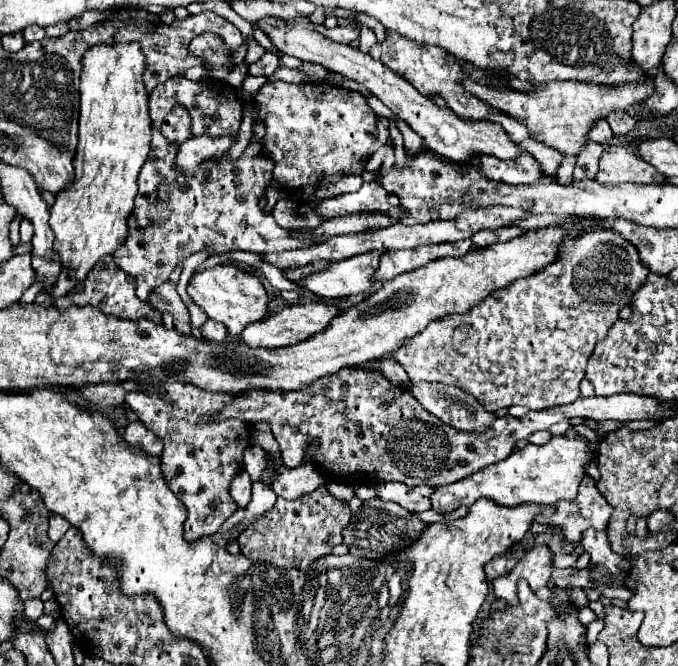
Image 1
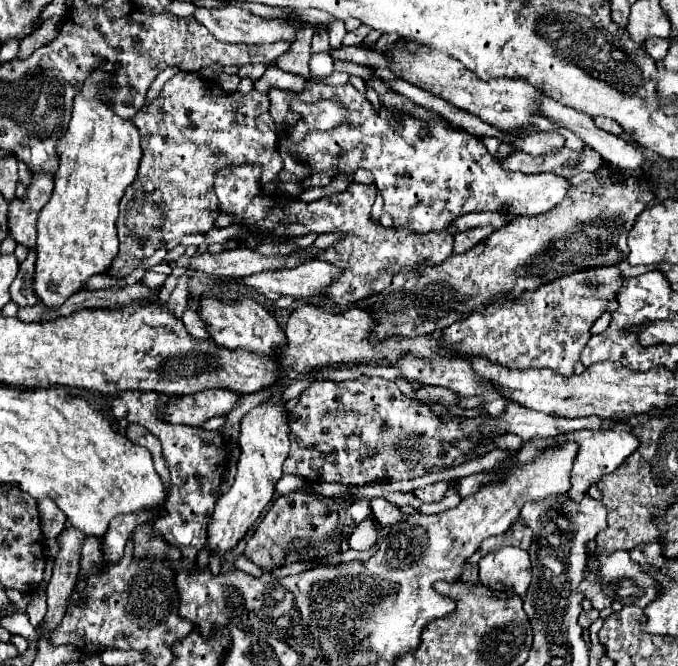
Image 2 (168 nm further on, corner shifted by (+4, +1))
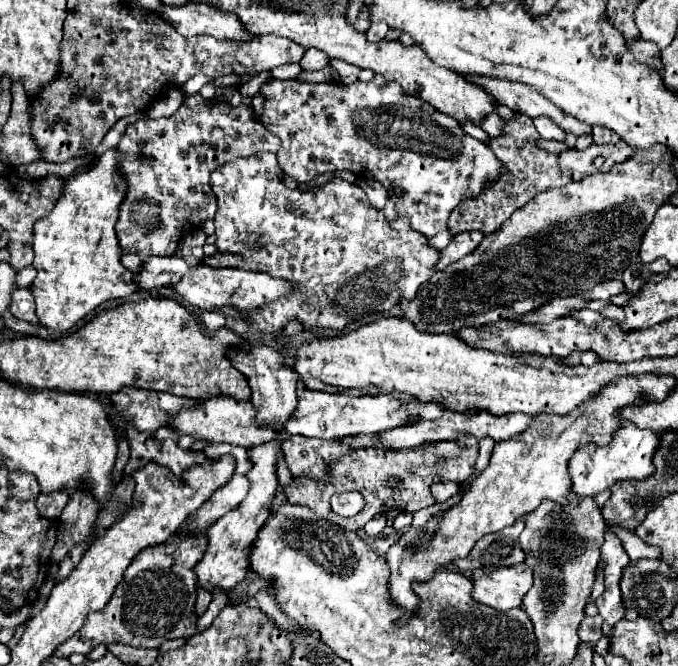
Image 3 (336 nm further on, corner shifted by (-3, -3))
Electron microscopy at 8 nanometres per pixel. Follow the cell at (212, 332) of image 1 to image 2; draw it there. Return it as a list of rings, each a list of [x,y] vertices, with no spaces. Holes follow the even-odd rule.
[[[186,311],[186,313],[182,315],[182,321],[184,321],[184,325],[186,325],[186,329],[190,331],[192,337],[196,337],[196,339],[210,339],[208,327],[206,327],[206,323],[200,319],[198,313]]]

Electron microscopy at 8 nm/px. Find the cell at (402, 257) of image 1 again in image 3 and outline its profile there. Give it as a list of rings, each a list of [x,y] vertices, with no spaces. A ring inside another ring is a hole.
[[[257,153],[257,155],[251,155],[247,159],[235,159],[235,161],[229,161],[221,167],[217,167],[217,171],[213,171],[211,175],[211,189],[213,193],[217,195],[217,217],[215,217],[215,235],[217,235],[217,243],[215,247],[219,247],[219,251],[223,253],[237,253],[241,255],[253,271],[265,271],[273,277],[283,277],[283,279],[289,279],[293,283],[297,283],[297,289],[285,297],[285,299],[279,299],[279,301],[273,301],[261,309],[255,309],[255,311],[247,311],[247,317],[251,321],[257,323],[257,327],[261,331],[269,331],[269,333],[275,333],[279,329],[285,327],[285,323],[289,319],[301,319],[303,327],[307,329],[313,329],[313,327],[329,327],[329,329],[343,329],[347,323],[355,321],[355,319],[361,319],[363,315],[369,315],[369,313],[379,313],[379,311],[389,311],[393,305],[399,303],[399,299],[413,299],[417,289],[435,273],[435,265],[437,265],[437,259],[441,257],[441,251],[431,247],[429,245],[429,239],[425,235],[417,235],[408,219],[404,217],[397,217],[393,220],[393,223],[389,223],[385,217],[383,217],[383,211],[377,211],[365,191],[355,185],[355,183],[347,183],[339,177],[335,177],[331,183],[327,185],[321,185],[321,187],[315,187],[315,189],[309,189],[309,191],[297,191],[297,189],[287,189],[283,185],[283,171],[277,167],[277,159],[275,159],[275,153]]]

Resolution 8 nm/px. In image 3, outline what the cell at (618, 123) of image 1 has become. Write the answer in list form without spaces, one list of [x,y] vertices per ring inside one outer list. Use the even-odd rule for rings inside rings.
[[[595,125],[595,127],[593,127],[593,141],[595,141],[595,143],[619,143],[621,137],[619,137],[615,131],[607,129],[607,127]]]

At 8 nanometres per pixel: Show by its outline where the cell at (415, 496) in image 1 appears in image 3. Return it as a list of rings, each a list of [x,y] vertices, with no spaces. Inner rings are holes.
[[[435,483],[431,487],[431,493],[433,493],[433,497],[435,497],[437,503],[443,503],[449,497],[453,497],[453,495],[459,493],[459,485],[457,483]]]

